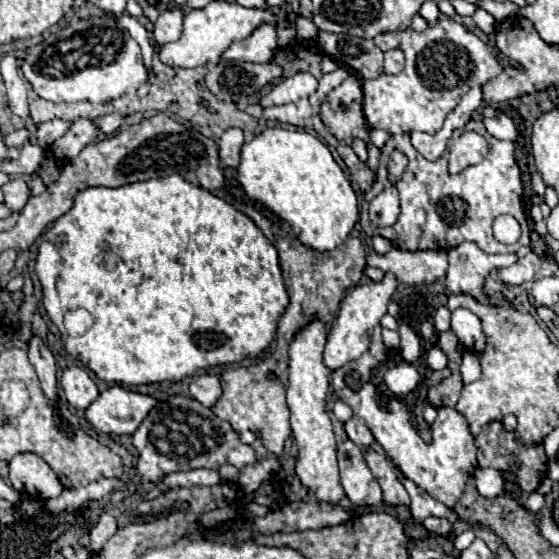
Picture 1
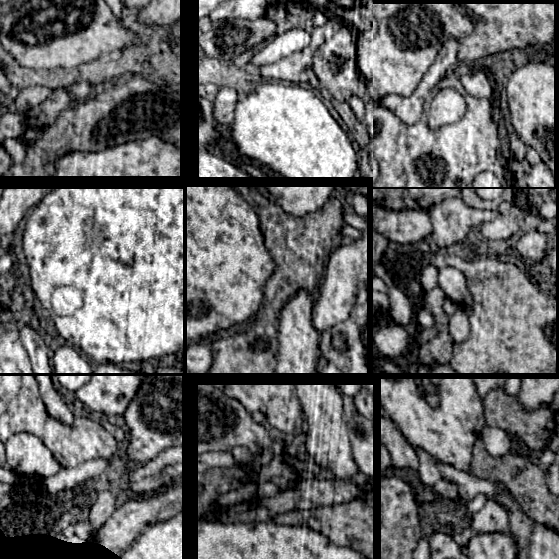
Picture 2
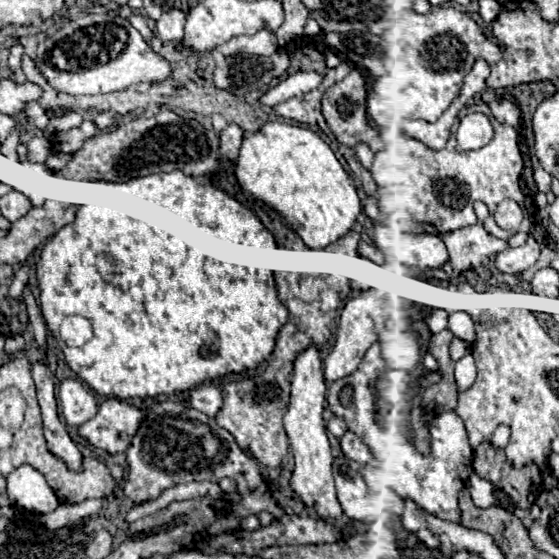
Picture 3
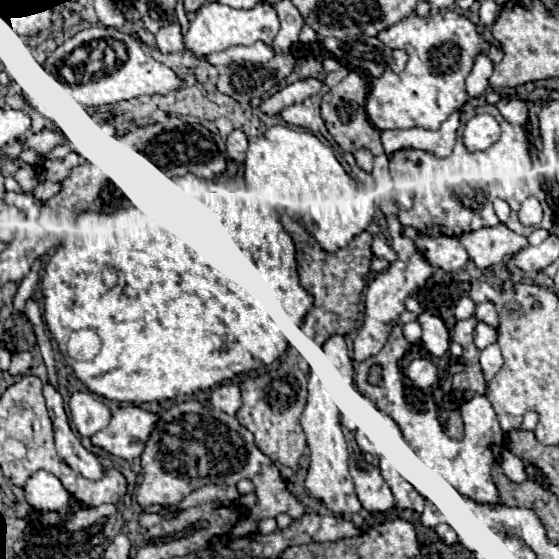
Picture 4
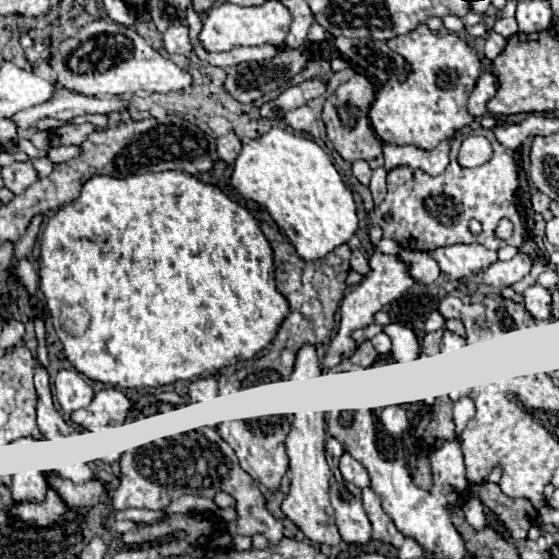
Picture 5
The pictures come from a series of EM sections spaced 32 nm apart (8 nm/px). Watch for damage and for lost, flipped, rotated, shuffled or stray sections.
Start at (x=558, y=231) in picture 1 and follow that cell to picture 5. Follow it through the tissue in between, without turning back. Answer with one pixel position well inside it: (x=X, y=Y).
(x=558, y=232)

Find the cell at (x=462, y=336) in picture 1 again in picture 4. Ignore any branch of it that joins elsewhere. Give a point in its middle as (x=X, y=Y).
(x=485, y=312)

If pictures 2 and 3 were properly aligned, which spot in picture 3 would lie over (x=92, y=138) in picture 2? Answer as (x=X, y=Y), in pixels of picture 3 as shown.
(x=117, y=169)

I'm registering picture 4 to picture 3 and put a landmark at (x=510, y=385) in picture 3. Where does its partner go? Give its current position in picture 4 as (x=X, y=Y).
(x=537, y=371)

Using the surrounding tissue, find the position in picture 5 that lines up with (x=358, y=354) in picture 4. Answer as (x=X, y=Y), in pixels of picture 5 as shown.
(x=327, y=362)

